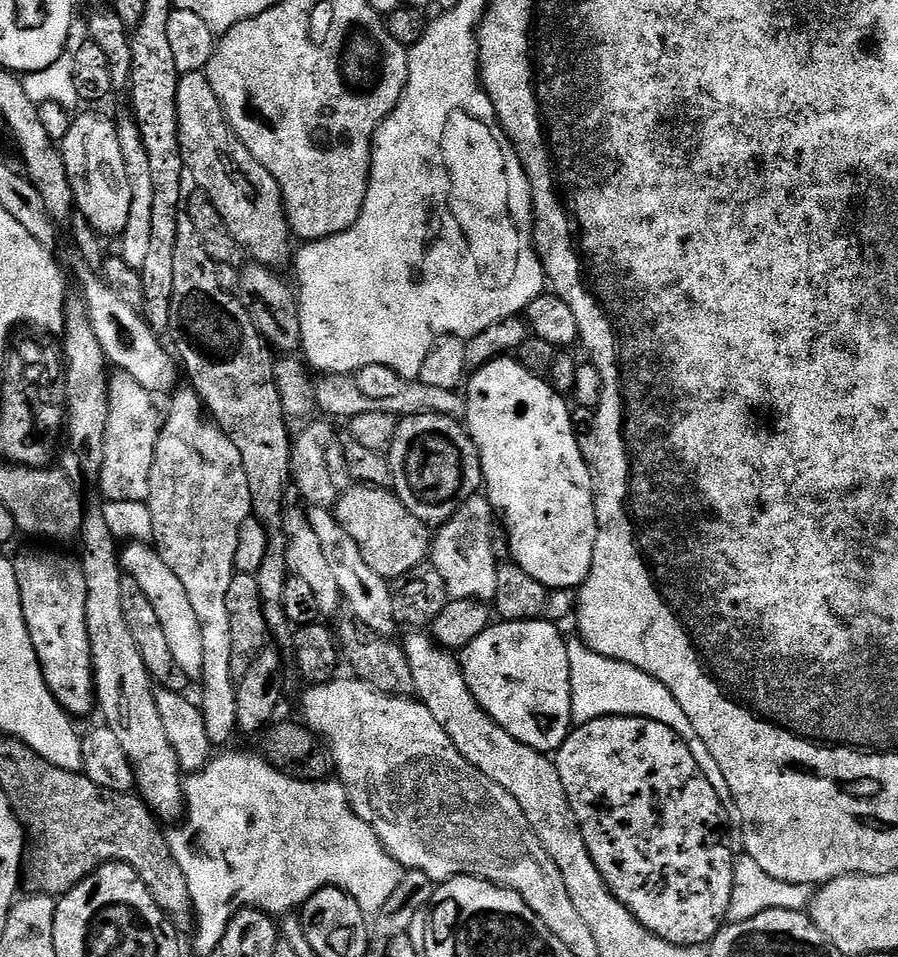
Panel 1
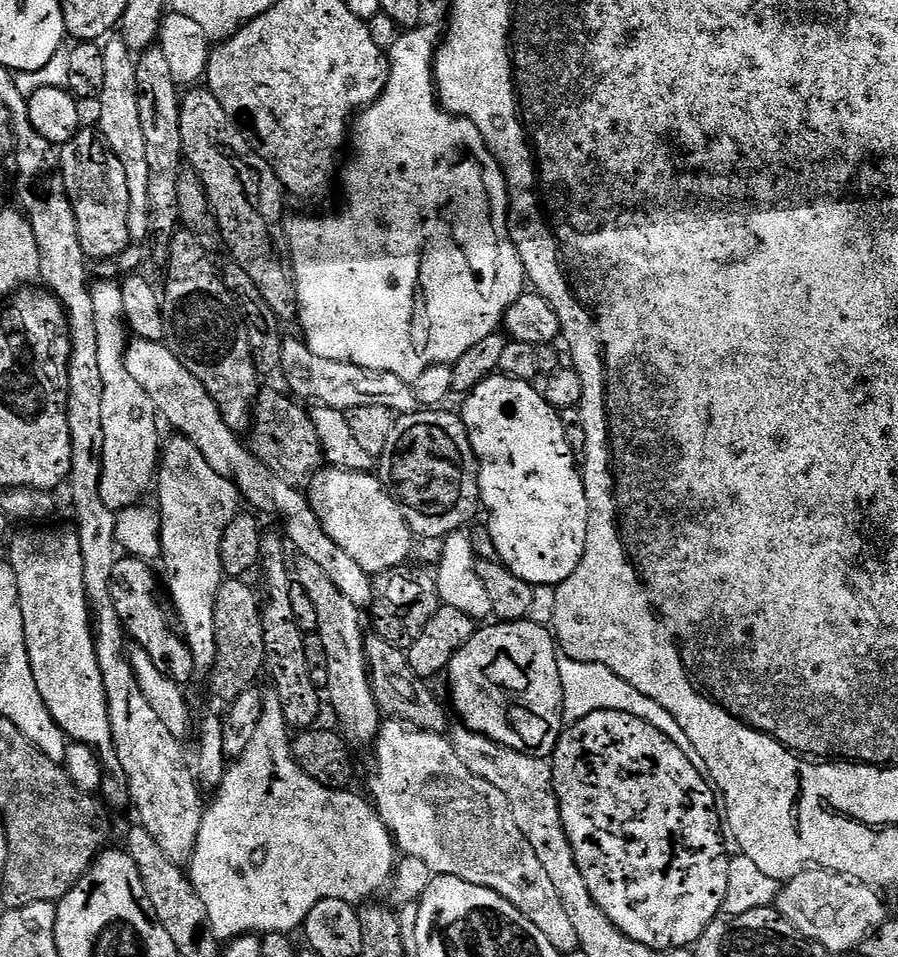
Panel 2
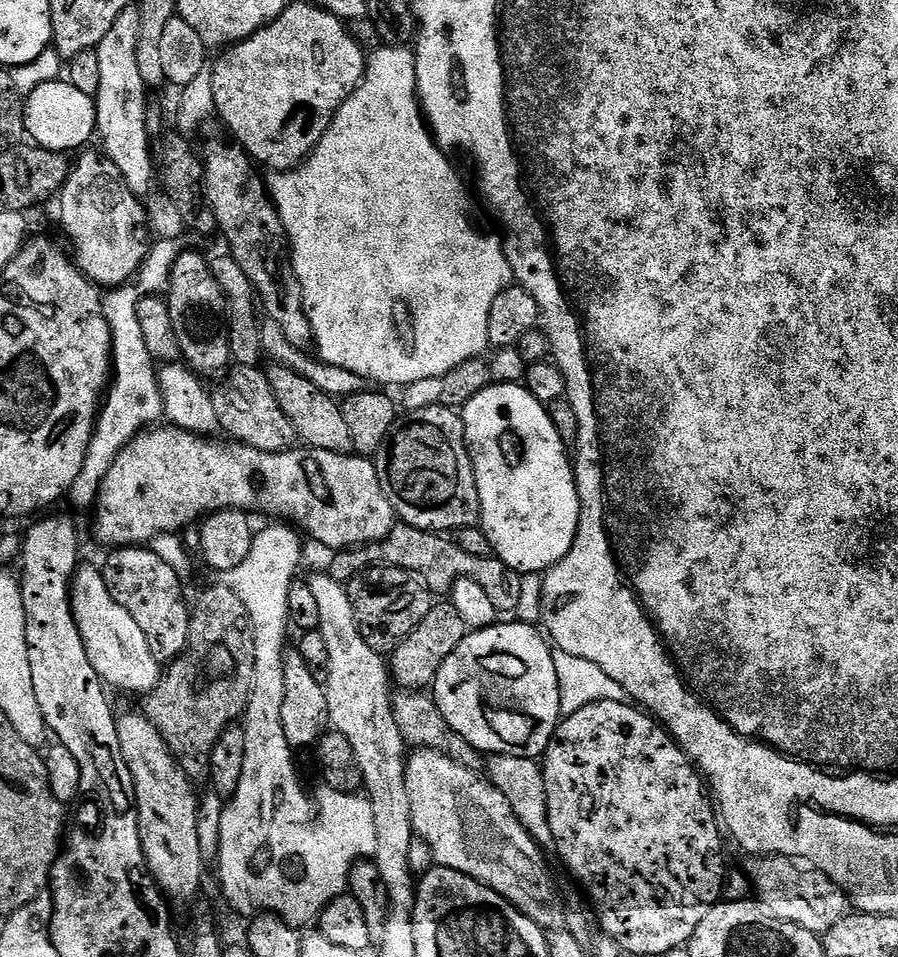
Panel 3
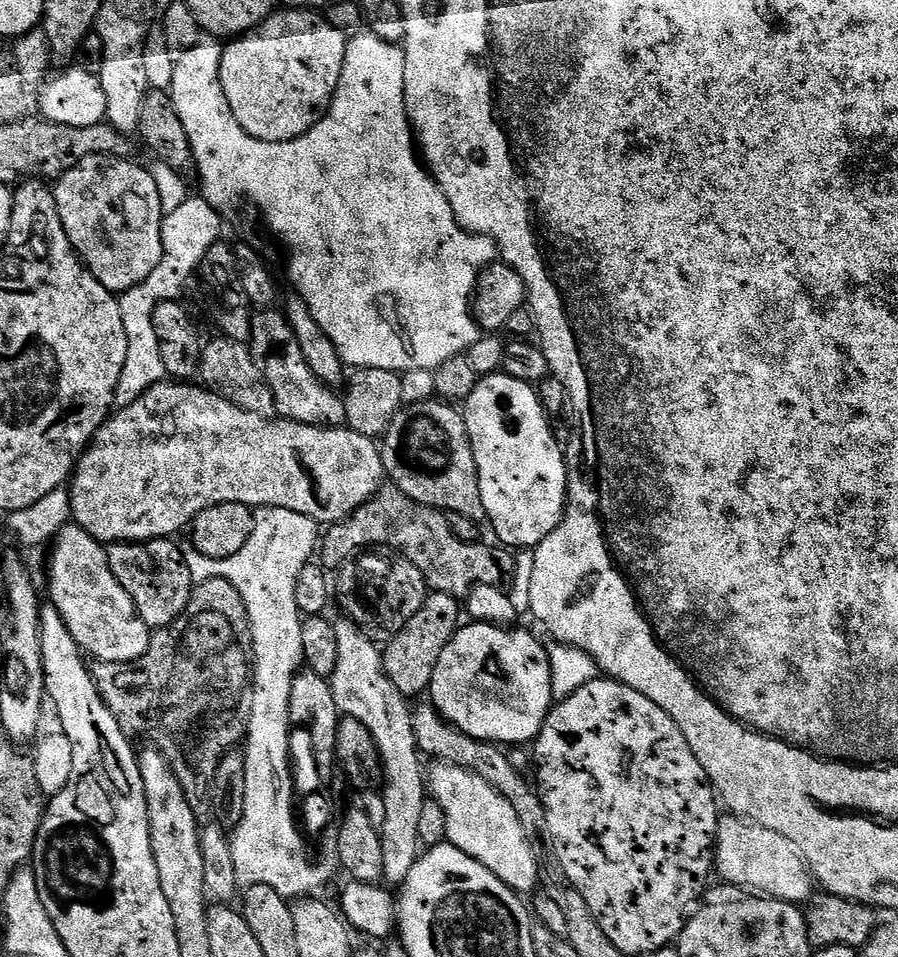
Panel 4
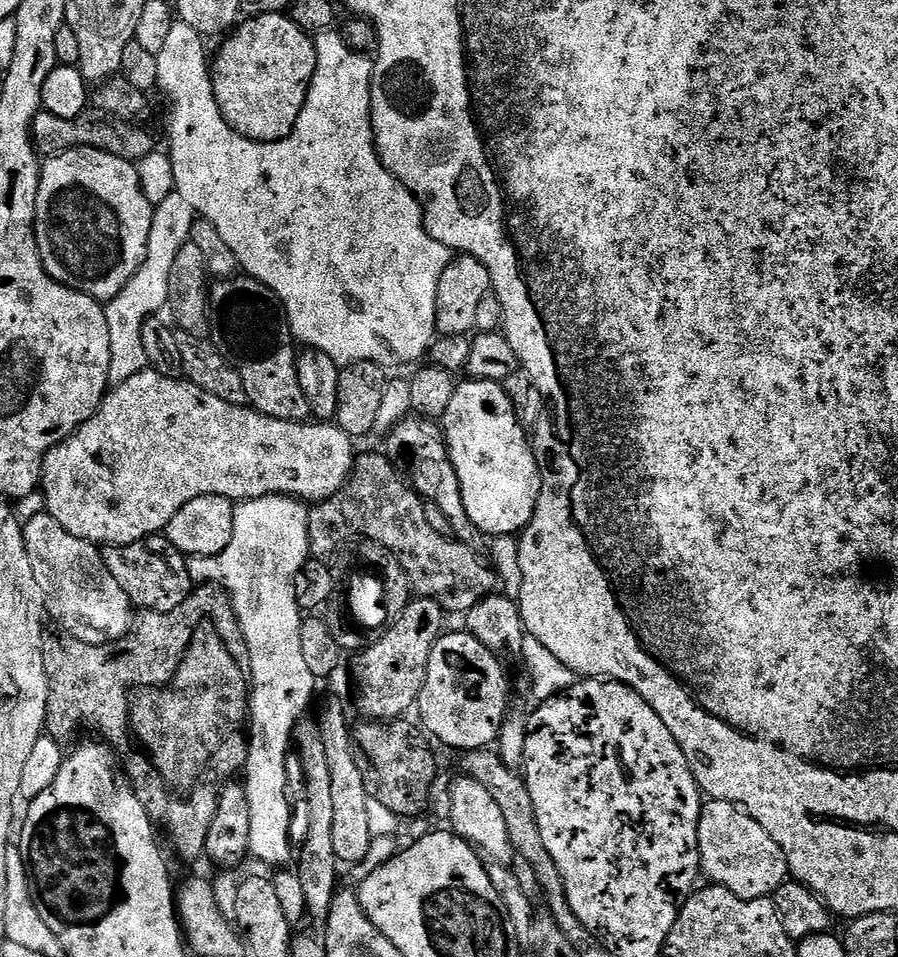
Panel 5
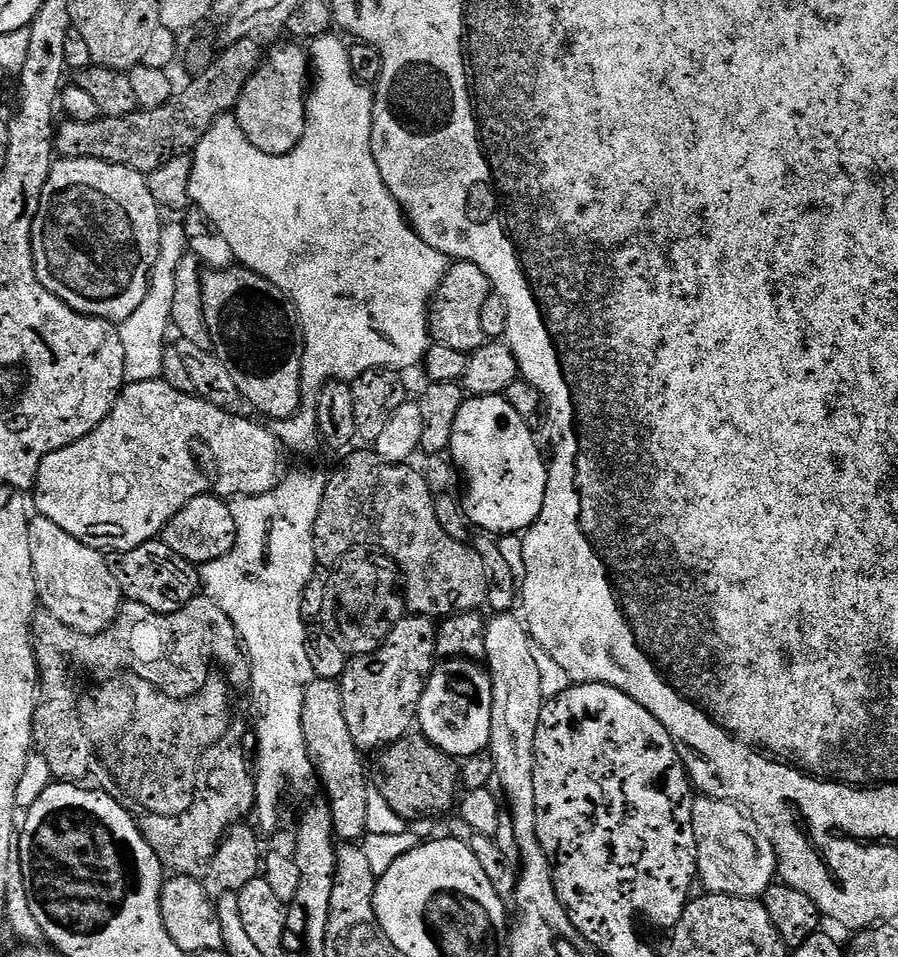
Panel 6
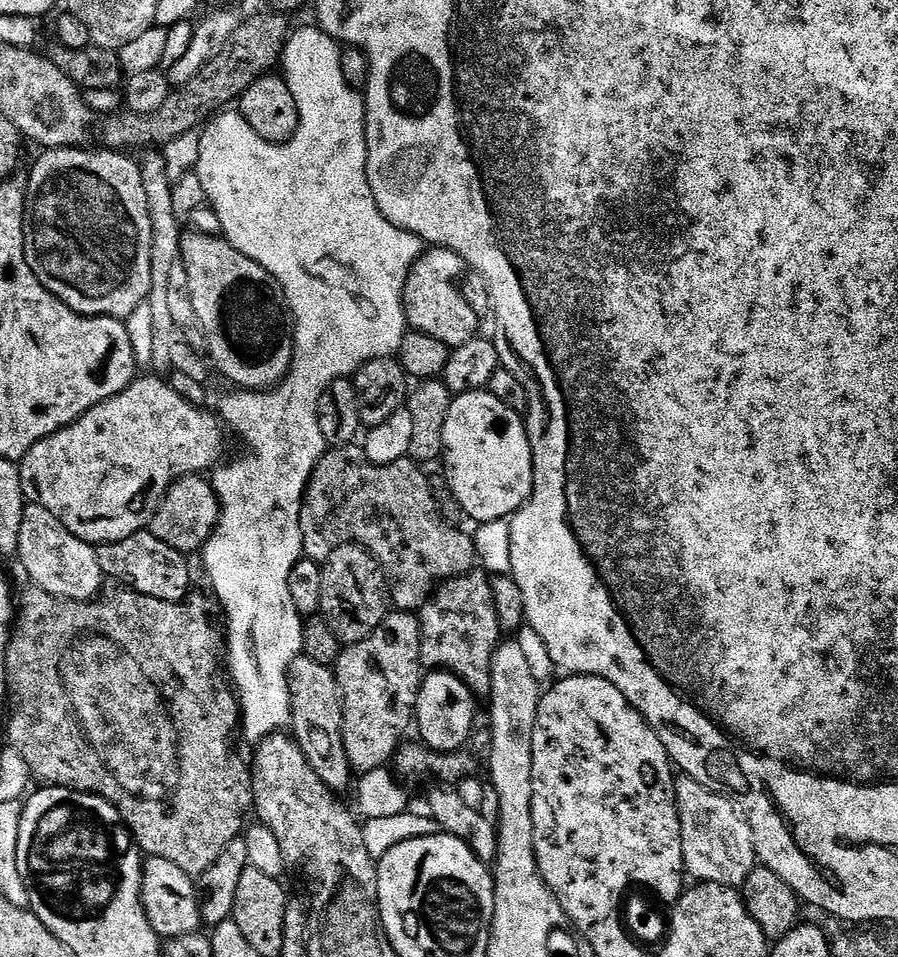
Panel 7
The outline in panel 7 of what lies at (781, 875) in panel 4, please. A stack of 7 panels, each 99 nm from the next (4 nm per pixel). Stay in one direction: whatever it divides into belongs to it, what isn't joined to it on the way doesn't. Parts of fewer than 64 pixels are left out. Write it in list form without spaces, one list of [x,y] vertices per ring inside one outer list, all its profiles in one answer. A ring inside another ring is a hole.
[[[681,775],[676,781],[676,809],[682,830],[682,854],[684,855],[685,873],[693,881],[702,884],[721,884],[727,888],[739,889],[746,882],[746,878],[758,866],[754,834],[750,830],[744,813],[724,796],[710,791],[694,778]]]

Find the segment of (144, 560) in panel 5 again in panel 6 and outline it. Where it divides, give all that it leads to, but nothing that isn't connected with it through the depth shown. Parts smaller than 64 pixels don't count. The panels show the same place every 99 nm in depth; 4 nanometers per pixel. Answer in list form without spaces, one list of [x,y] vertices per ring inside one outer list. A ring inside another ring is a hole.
[[[163,539],[144,540],[129,552],[111,557],[110,563],[114,578],[120,584],[120,591],[129,601],[149,606],[179,606],[197,595],[198,584],[194,572],[188,569],[189,561],[170,550]]]

